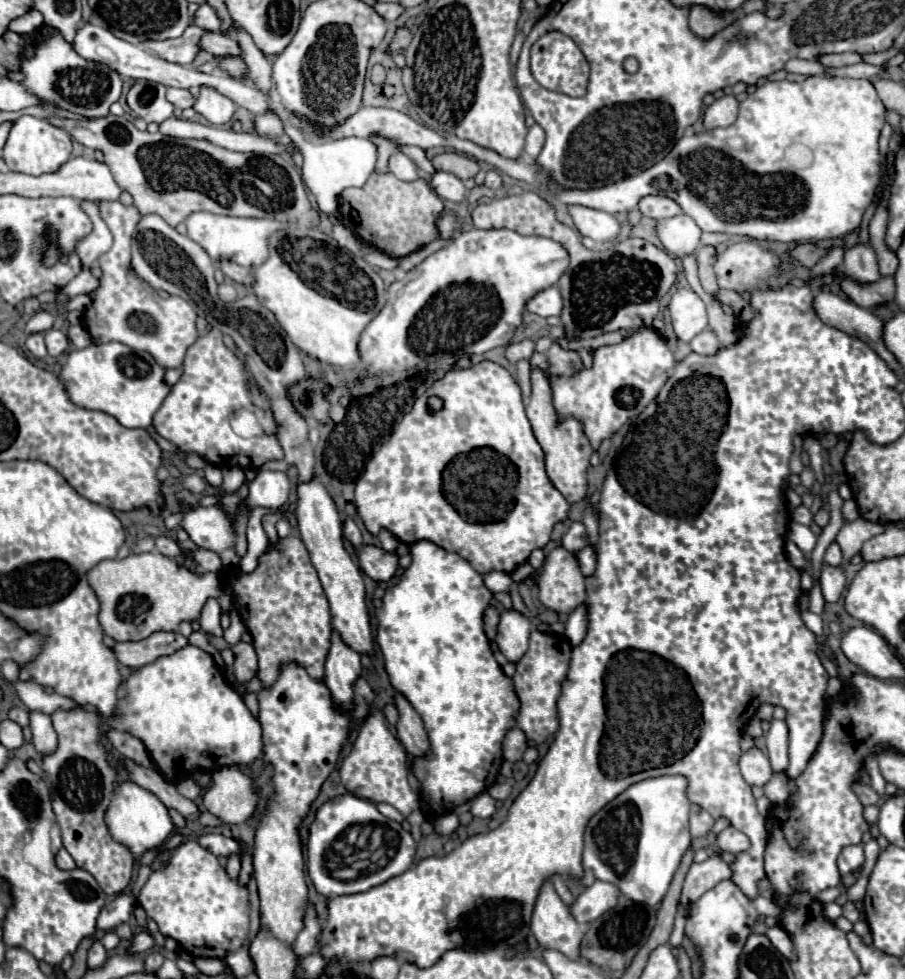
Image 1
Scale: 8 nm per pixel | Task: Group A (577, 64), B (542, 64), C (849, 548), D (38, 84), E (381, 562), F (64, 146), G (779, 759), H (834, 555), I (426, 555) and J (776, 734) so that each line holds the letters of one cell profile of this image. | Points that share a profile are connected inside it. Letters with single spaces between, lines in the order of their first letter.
A B
C
D
E
F
G J
H
I

